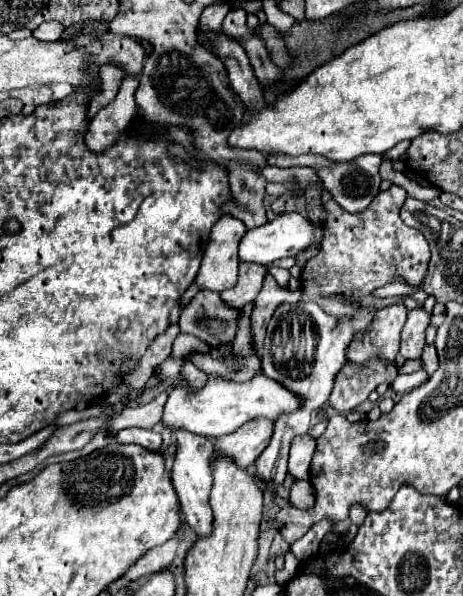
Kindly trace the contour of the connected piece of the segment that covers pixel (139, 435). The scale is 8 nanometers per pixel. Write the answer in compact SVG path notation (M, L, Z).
M121 429L115 433L117 443L135 443L151 451L159 451L163 439L161 433L155 429Z

